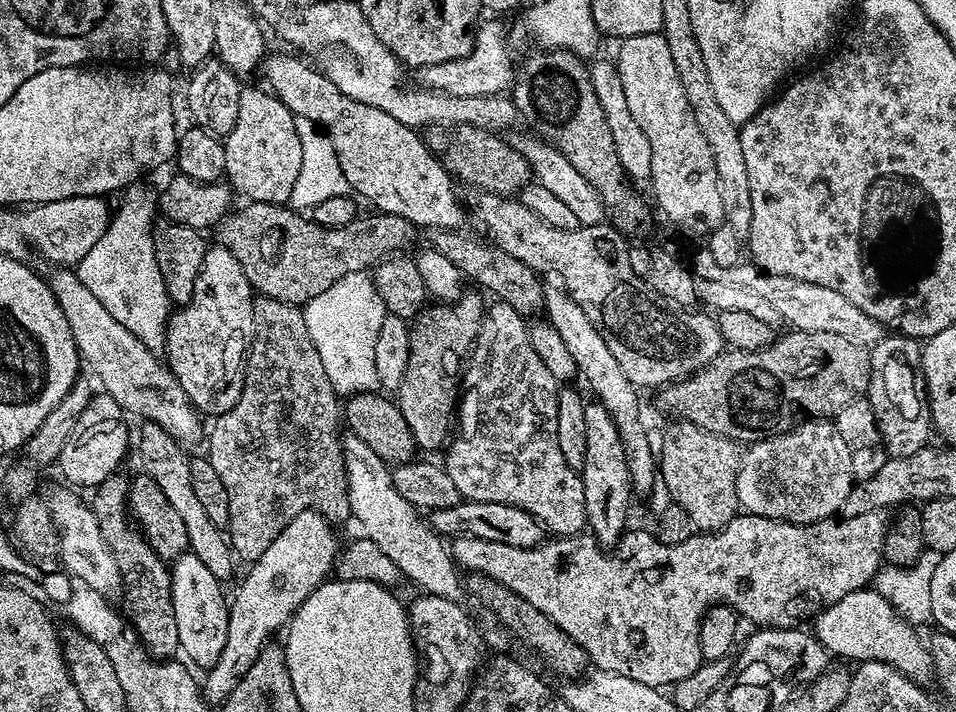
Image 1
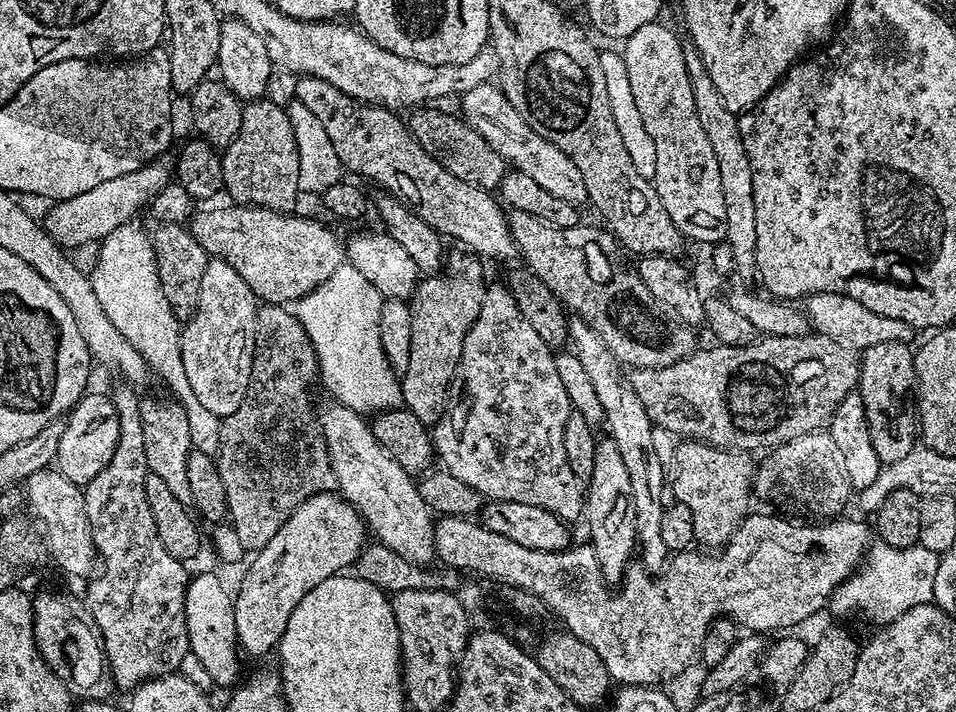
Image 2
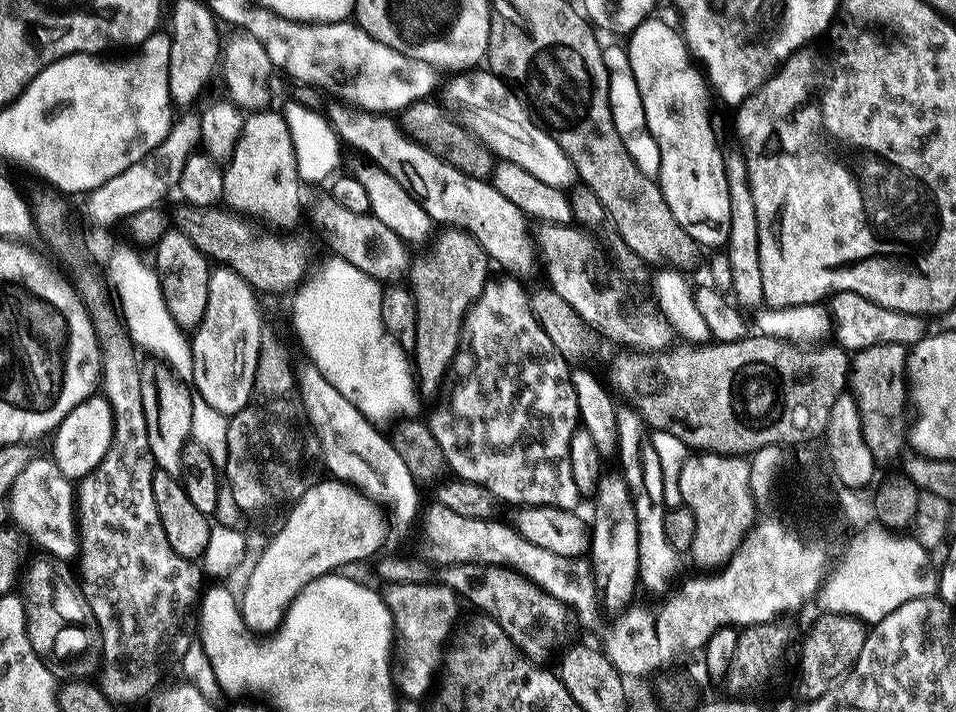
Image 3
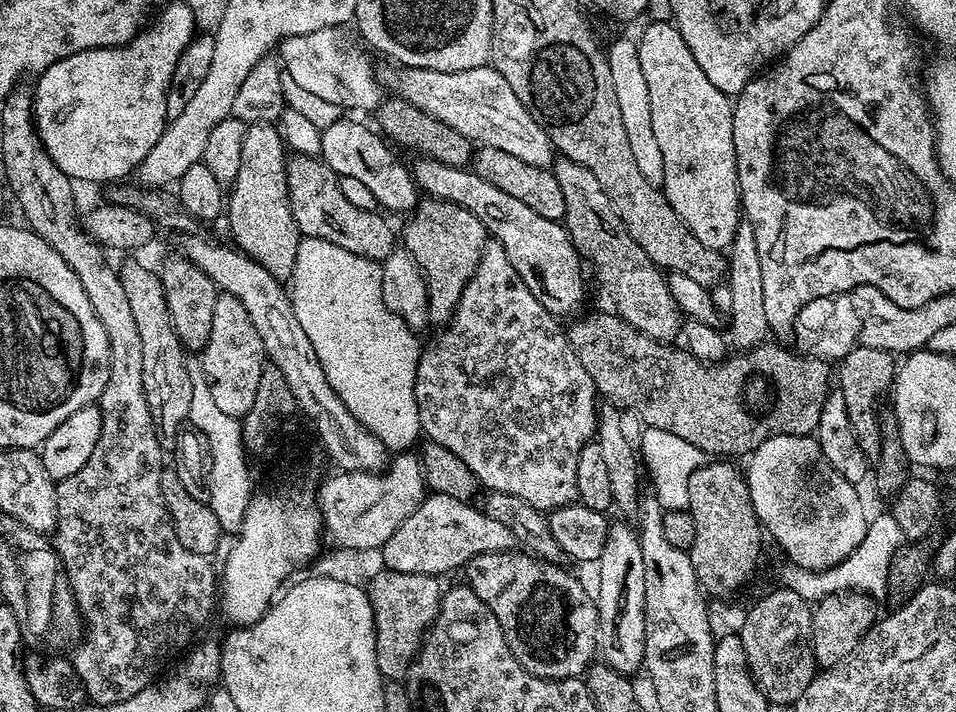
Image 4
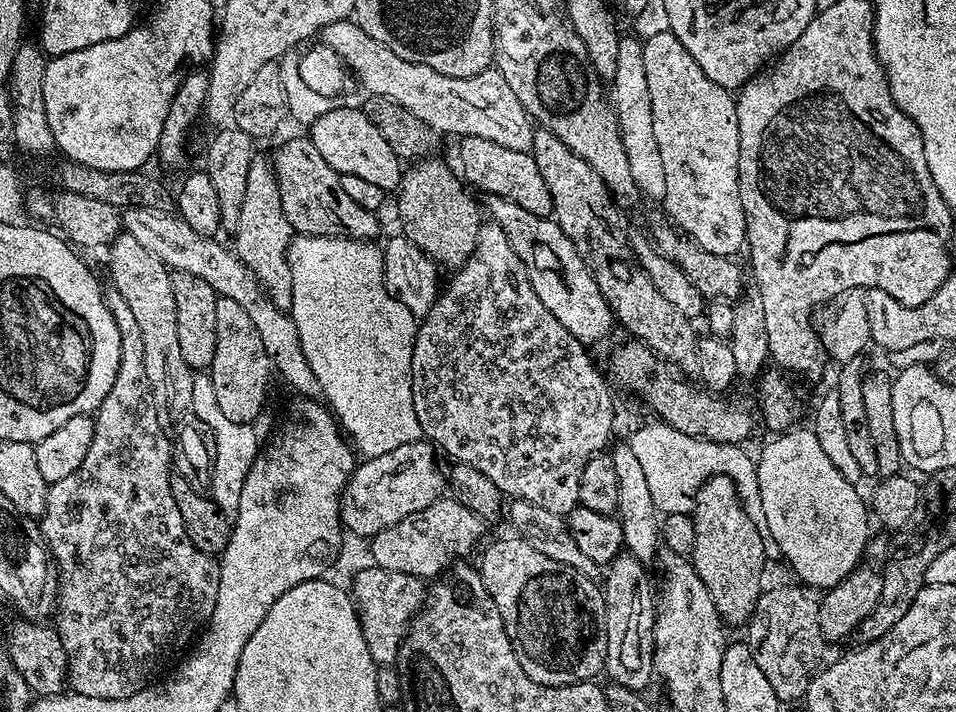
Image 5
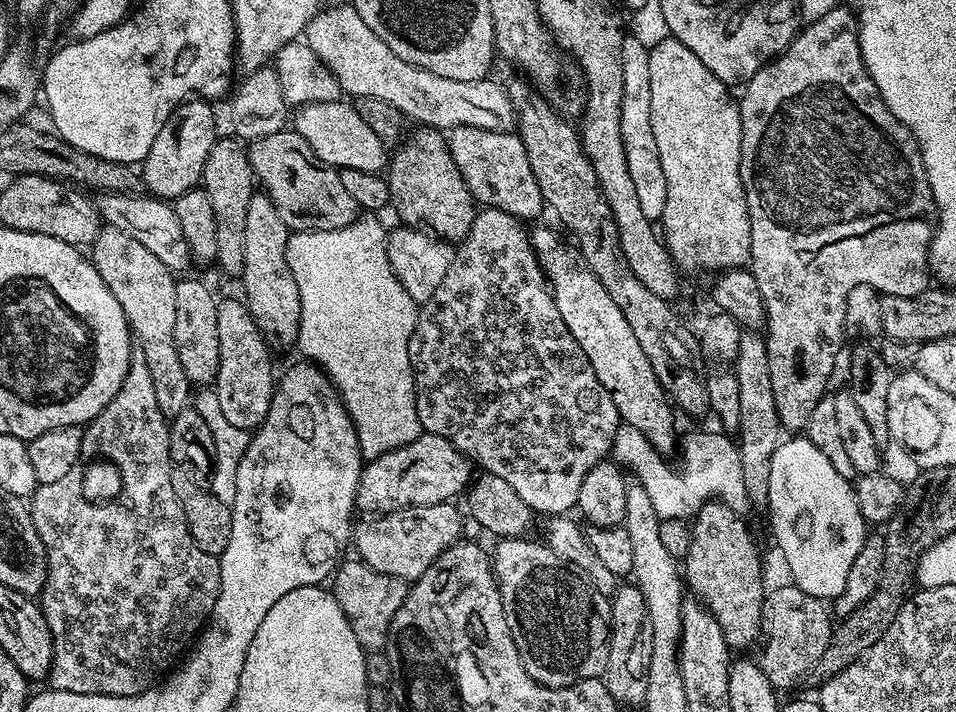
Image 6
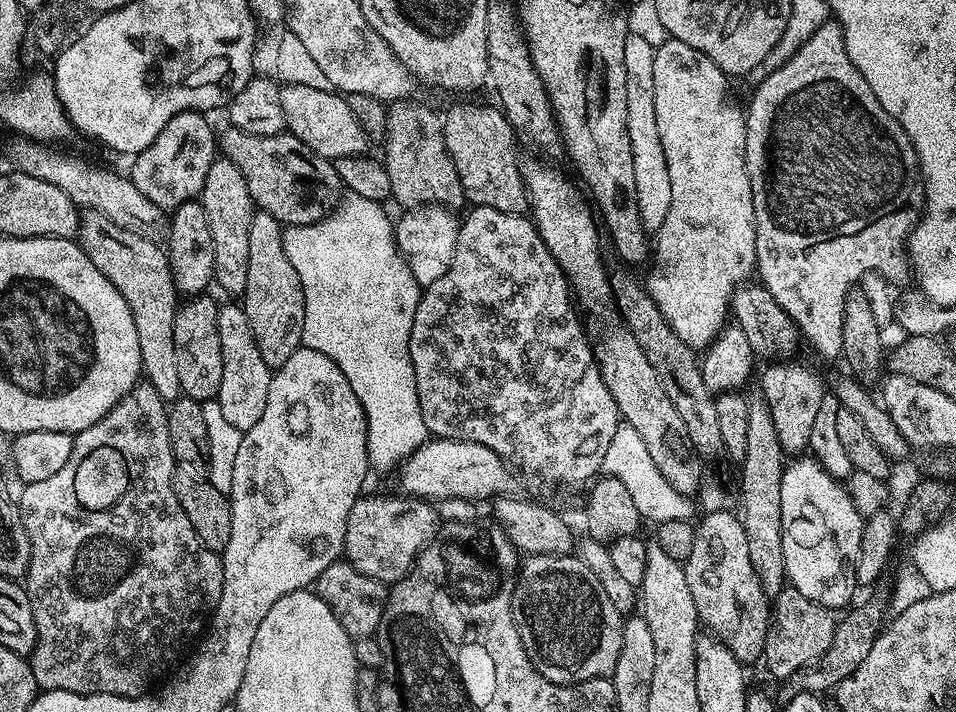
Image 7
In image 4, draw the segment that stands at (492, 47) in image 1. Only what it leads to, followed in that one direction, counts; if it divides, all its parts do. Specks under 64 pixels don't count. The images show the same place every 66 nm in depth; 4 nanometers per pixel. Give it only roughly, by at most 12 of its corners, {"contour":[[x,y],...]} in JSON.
{"contour":[[307,39],[278,48],[287,79],[336,108],[364,108],[366,61]]}

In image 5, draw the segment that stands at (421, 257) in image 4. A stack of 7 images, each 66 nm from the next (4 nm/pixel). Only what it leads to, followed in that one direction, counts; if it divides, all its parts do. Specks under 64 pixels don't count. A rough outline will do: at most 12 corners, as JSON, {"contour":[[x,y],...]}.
{"contour":[[436,159],[403,169],[403,236],[441,269],[475,250],[482,217]]}

